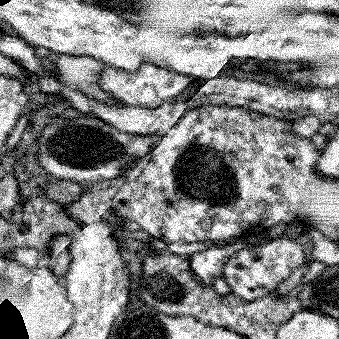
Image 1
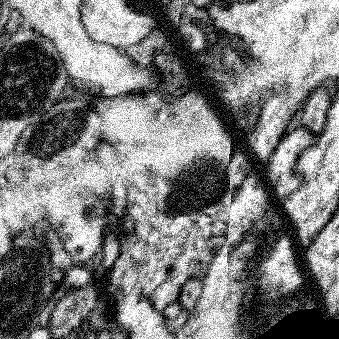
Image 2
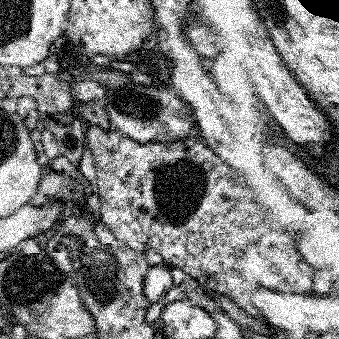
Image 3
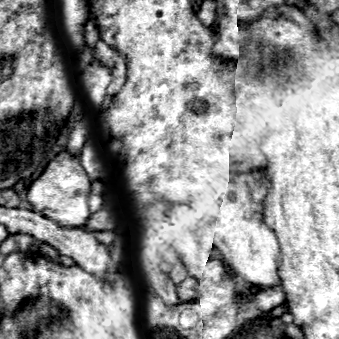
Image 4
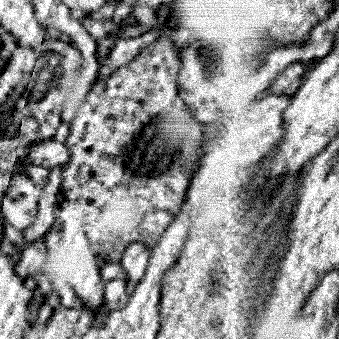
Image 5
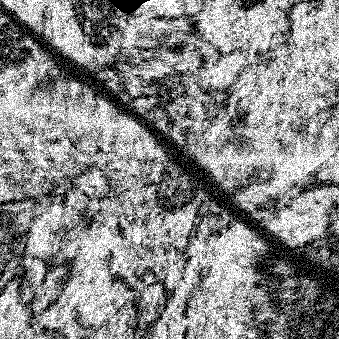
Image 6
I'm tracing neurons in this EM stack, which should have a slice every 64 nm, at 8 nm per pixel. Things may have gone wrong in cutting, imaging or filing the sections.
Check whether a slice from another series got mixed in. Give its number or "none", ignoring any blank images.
4

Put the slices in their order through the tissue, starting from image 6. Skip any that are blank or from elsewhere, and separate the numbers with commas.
6, 5, 3, 2, 1

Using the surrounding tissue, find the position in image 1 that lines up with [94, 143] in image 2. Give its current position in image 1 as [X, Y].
[162, 256]

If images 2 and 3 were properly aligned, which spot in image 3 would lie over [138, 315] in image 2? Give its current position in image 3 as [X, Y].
[306, 314]

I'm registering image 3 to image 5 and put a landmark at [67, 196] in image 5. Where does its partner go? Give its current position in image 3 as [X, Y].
[205, 276]

